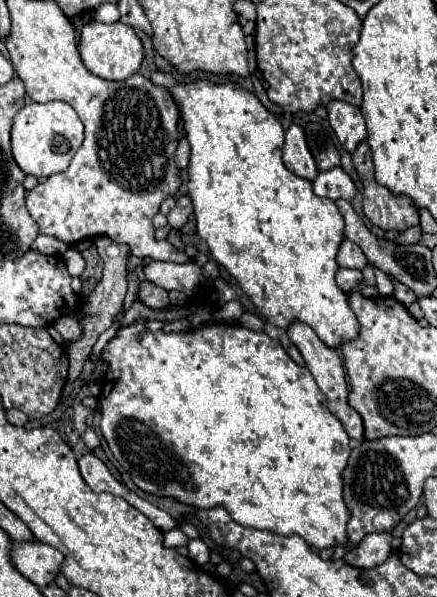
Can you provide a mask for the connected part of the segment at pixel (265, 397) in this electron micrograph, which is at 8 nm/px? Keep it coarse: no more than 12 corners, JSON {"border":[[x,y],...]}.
{"border":[[264,331],[106,343],[146,493],[346,543],[350,437]]}

